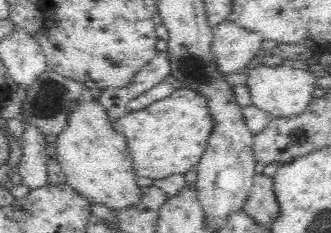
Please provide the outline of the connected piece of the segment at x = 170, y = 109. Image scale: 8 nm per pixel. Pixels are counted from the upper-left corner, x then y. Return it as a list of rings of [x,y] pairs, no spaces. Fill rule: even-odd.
[[[189,87],[176,88],[169,97],[159,99],[159,101],[151,103],[149,107],[139,110],[128,112],[126,117],[114,122],[113,125],[115,130],[125,136],[136,175],[159,180],[173,174],[185,174],[194,169],[207,149],[207,143],[209,143],[209,137],[211,137],[213,125],[215,125],[214,116],[207,105],[207,98]]]

